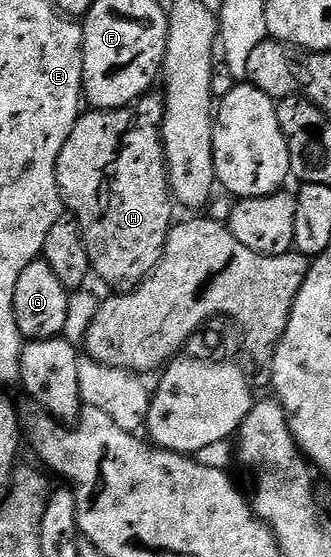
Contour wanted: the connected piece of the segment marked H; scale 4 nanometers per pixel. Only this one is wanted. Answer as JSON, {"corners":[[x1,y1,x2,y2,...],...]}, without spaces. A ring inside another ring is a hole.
{"corners":[[149,93,143,99,136,100,129,107,121,107,118,111,88,109,81,114,80,119,74,125,74,129,70,133,66,145,62,145,62,153,58,157,56,176,58,177,58,185,60,186,60,196,64,198,65,208,70,212,71,218,75,219,76,224,80,226,80,232,86,245,86,253,90,257,90,265,92,266,95,278,100,278,106,286,112,287,108,289,116,293,133,291,138,284,151,275,164,252,164,246,168,240,168,232,174,226,174,218,172,219,174,200,172,198,172,189,168,185,168,162,164,159,163,125,164,96,160,93]]}

